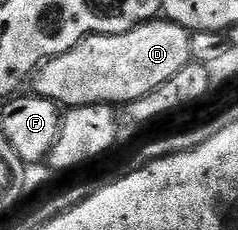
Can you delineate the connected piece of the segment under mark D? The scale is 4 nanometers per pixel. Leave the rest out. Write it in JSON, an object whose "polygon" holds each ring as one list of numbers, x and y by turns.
{"polygon":[[167,20,144,22,141,26,130,28,121,34,91,34,83,38,70,52,49,58,30,78,30,86,42,98,59,104,64,108,73,106,103,106,105,104,129,104,146,97,172,76,182,70,183,66,193,61,192,34,186,28]]}

